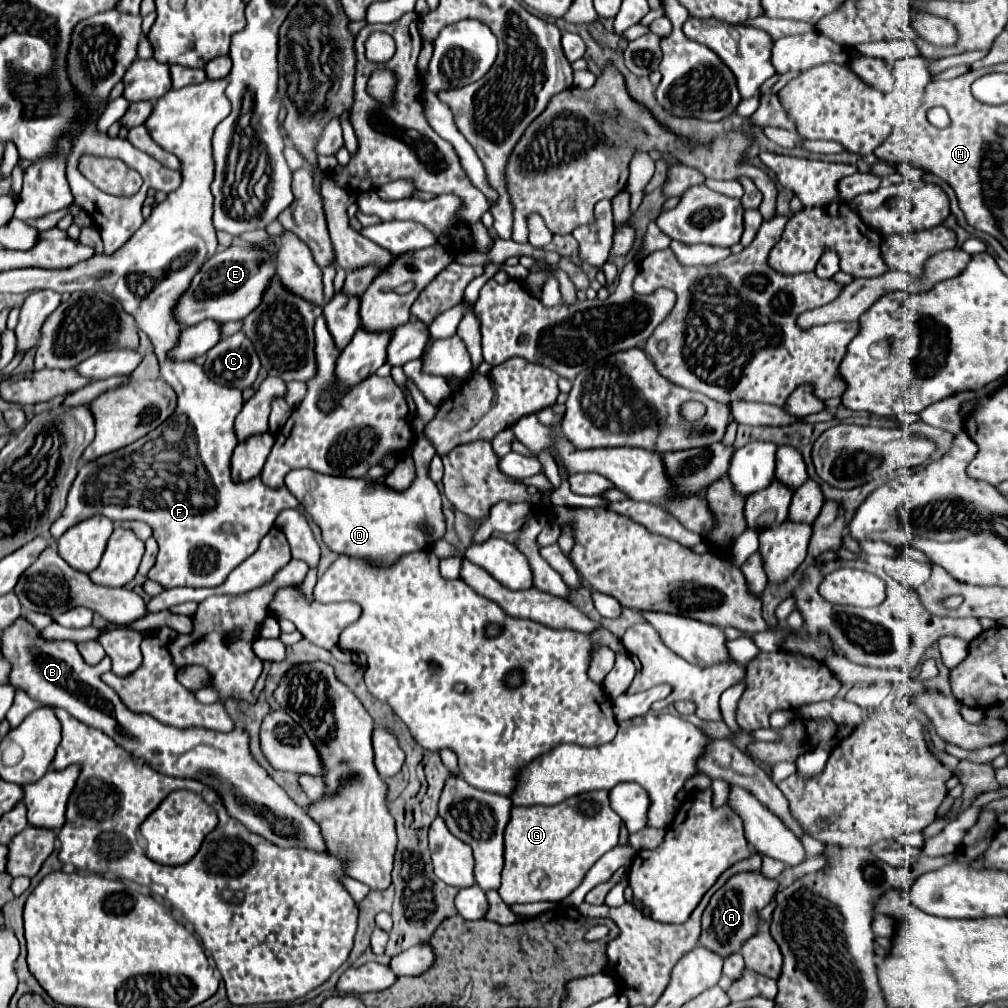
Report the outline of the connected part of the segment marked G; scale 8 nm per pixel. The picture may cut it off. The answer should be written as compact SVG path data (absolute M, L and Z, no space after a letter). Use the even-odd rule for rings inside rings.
M591 790L557 806L515 806L505 828L505 868L499 896L507 904L565 900L591 866L619 844L621 818L609 806L607 790Z

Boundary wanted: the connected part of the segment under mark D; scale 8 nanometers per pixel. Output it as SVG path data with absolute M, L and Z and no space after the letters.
M419 436L413 452L417 476L403 492L391 490L385 484L367 482L367 478L327 476L315 470L291 470L285 476L285 486L321 528L323 542L331 552L359 558L379 568L389 568L401 556L429 550L437 540L445 536L441 494L429 476L429 464L433 456L435 450L429 440Z

